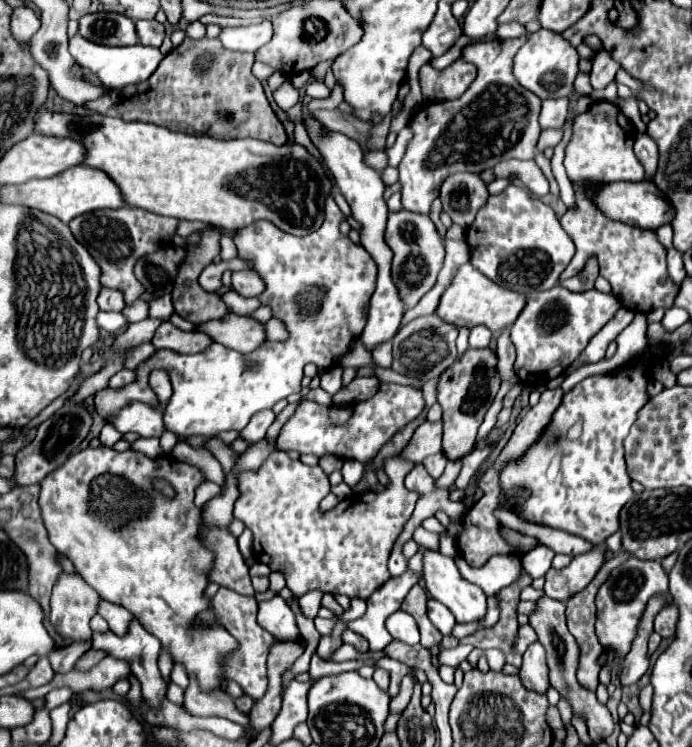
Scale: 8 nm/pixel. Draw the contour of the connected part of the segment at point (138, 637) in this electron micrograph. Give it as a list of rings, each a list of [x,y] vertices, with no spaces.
[[[137,617],[131,619],[127,635],[115,637],[115,641],[111,643],[99,643],[99,637],[93,637],[93,649],[101,649],[113,657],[131,661],[131,673],[135,673],[135,677],[139,679],[143,697],[153,707],[157,707],[167,693],[167,685],[157,667],[159,647],[159,639],[151,635]]]

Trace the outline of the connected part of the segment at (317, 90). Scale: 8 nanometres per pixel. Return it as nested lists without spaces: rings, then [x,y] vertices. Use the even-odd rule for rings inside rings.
[[[309,81],[305,93],[307,93],[311,99],[323,99],[323,97],[329,97],[331,91],[325,87],[323,81]]]

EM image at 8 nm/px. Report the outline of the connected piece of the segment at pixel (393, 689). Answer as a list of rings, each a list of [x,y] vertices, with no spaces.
[[[379,657],[379,659],[375,659],[375,667],[389,671],[389,677],[391,677],[389,695],[397,695],[399,683],[401,683],[401,679],[407,675],[409,667],[407,667],[405,663],[401,663],[401,661],[397,661],[397,659],[391,659],[391,657]]]

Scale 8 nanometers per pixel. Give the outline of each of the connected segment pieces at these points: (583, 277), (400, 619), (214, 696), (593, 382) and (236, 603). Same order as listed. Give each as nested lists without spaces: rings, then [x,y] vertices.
[[[589,259],[587,267],[573,279],[565,279],[561,281],[561,285],[573,293],[583,293],[583,291],[589,291],[595,287],[595,279],[599,277],[599,267],[597,267],[597,261],[595,259]]]
[[[403,610],[390,615],[385,625],[392,626],[392,637],[395,640],[405,641],[407,645],[417,645],[420,641],[420,633],[415,619]]]
[[[191,677],[189,681],[189,687],[185,689],[185,701],[183,701],[185,709],[193,715],[219,715],[219,717],[225,717],[233,723],[239,723],[243,725],[245,729],[249,729],[249,715],[241,713],[237,707],[235,707],[235,701],[229,697],[229,695],[223,695],[223,691],[205,691],[199,687],[197,679]]]
[[[649,347],[642,359],[621,365],[615,373],[593,375],[577,383],[569,393],[563,395],[561,407],[555,411],[549,427],[543,437],[525,453],[519,463],[509,463],[501,471],[501,487],[505,495],[513,493],[515,485],[523,485],[531,491],[531,497],[523,505],[523,517],[537,525],[547,525],[561,529],[573,535],[581,535],[587,541],[601,545],[611,533],[619,529],[619,511],[631,499],[631,479],[625,471],[623,459],[623,439],[627,437],[631,425],[637,419],[637,411],[647,403],[647,375],[642,365],[654,363],[656,359],[665,358],[667,352],[649,352]]]
[[[221,587],[217,595],[209,601],[209,607],[197,615],[197,625],[209,627],[209,623],[221,625],[225,631],[229,631],[237,639],[235,651],[227,653],[223,661],[223,675],[227,679],[233,679],[241,685],[243,693],[249,695],[253,701],[259,701],[263,693],[267,691],[267,655],[271,651],[271,645],[275,643],[275,637],[267,633],[259,623],[257,623],[257,601],[255,597],[247,597],[241,593],[235,593],[233,589]]]

